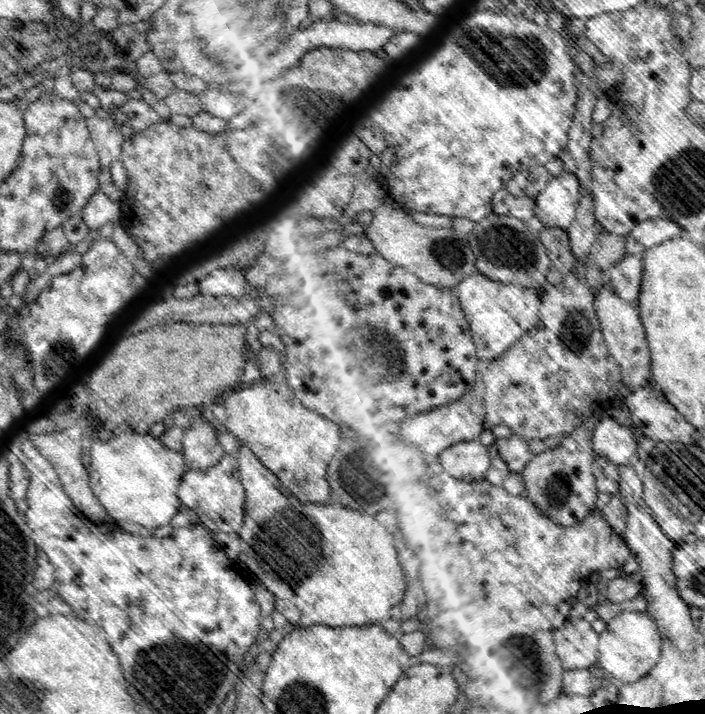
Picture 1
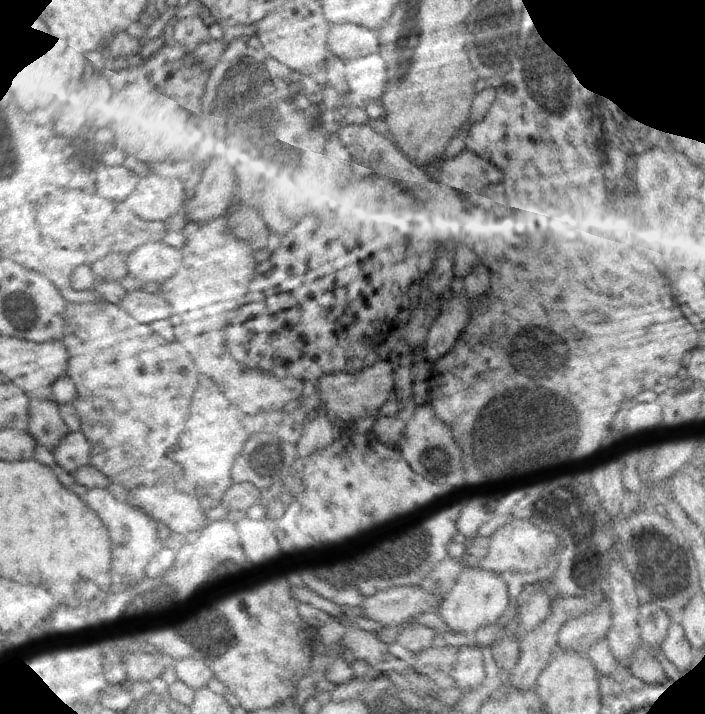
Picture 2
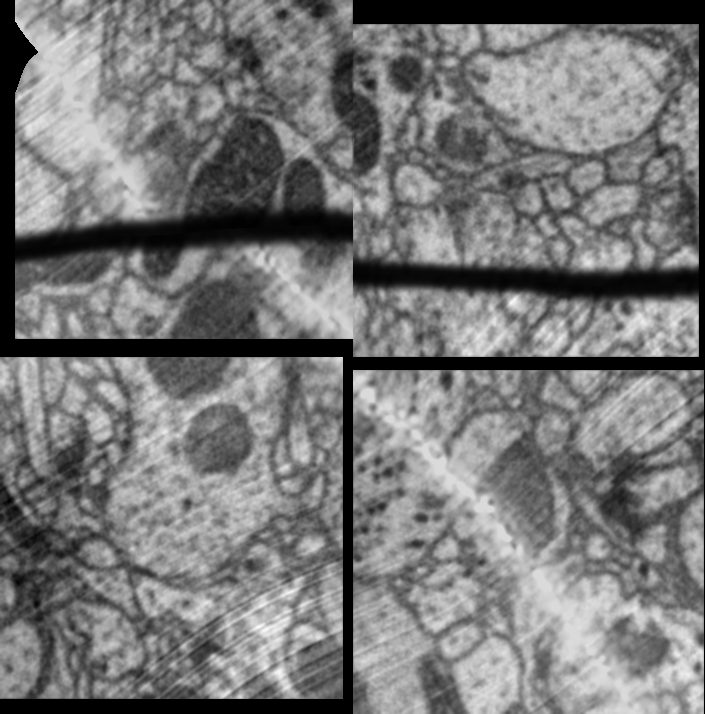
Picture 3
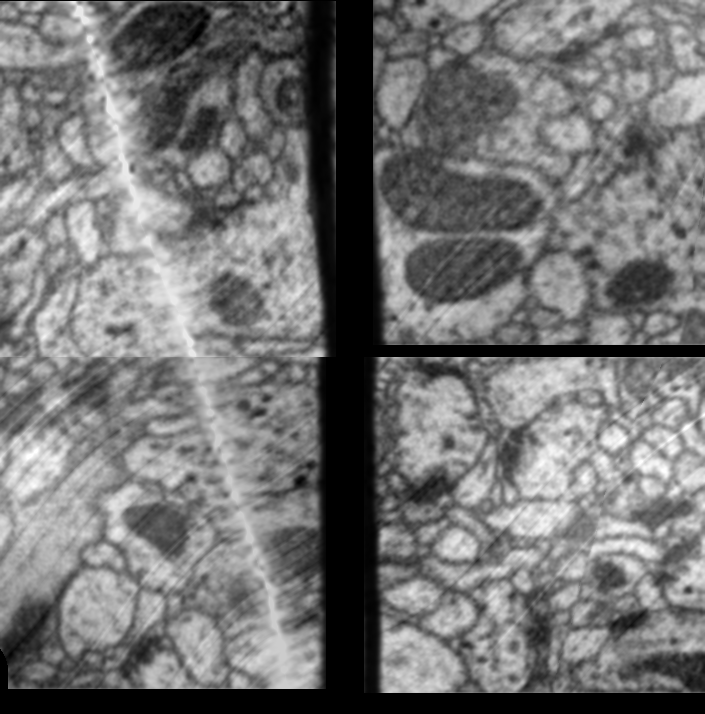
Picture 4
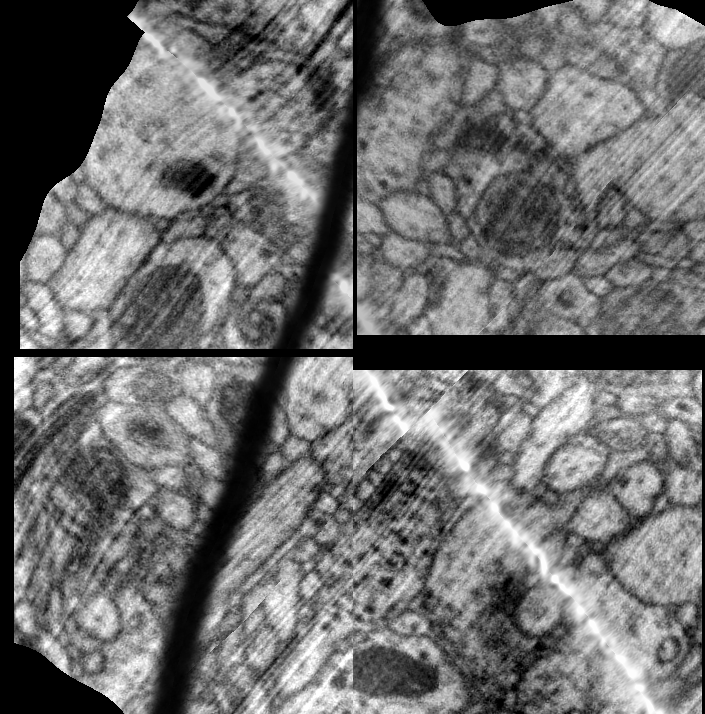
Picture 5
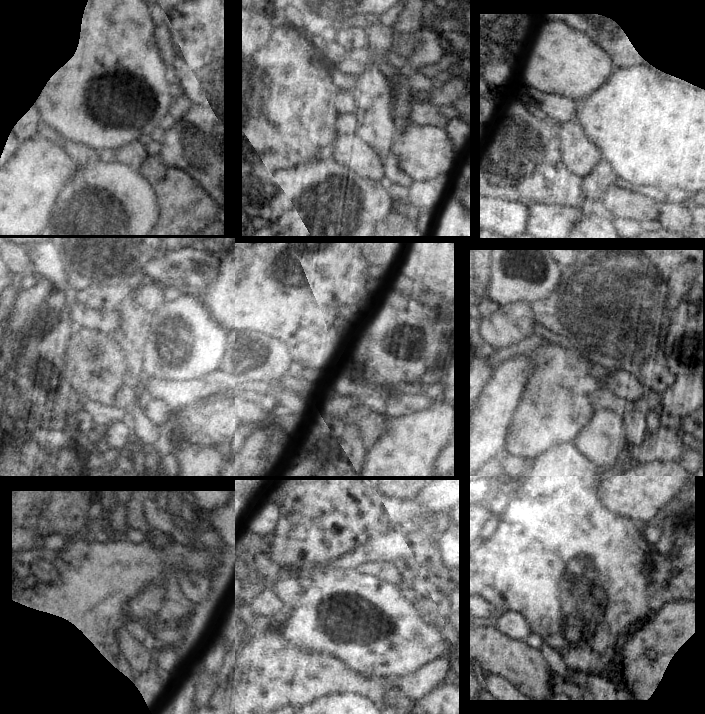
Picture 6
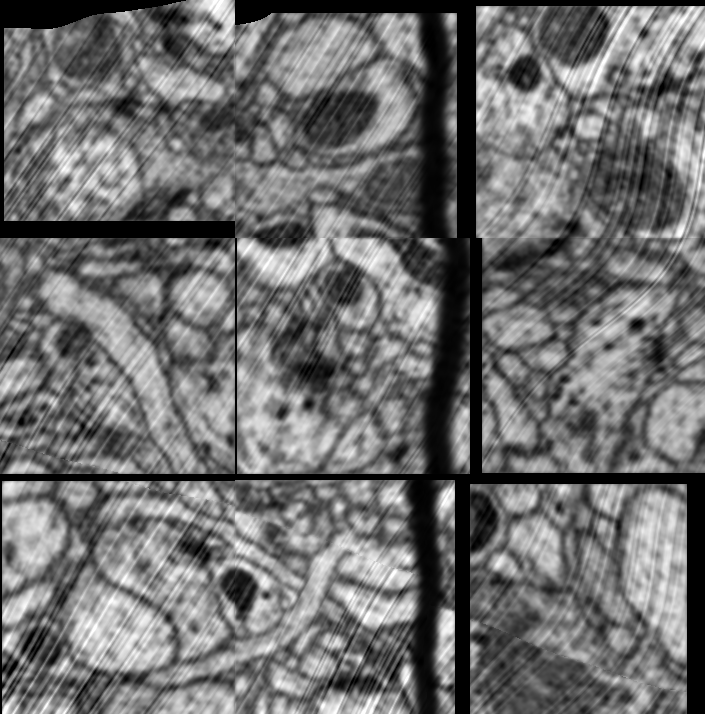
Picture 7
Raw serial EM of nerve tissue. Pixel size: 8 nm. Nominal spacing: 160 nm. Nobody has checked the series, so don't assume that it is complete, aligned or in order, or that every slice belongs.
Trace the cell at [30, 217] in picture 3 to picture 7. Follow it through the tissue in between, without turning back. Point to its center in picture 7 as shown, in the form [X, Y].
[308, 58]

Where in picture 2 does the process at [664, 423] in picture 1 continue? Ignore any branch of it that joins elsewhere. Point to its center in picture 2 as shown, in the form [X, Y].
[73, 453]

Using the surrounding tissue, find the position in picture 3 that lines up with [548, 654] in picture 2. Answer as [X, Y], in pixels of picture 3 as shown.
[67, 187]

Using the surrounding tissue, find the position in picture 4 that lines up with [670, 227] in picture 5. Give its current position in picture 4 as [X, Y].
[699, 449]

